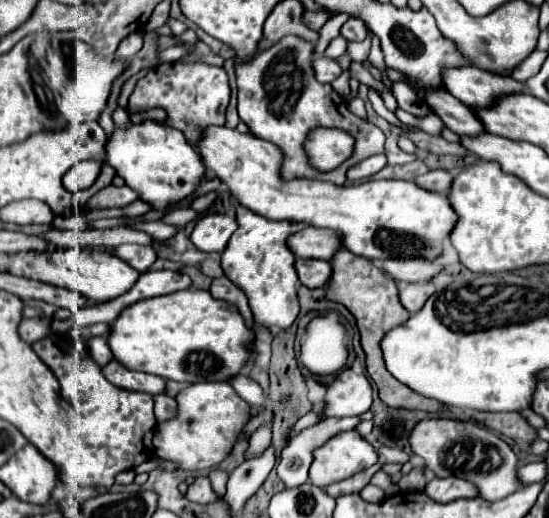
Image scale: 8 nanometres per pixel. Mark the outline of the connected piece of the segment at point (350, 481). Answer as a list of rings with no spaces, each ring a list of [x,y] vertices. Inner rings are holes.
[[[377,462],[375,466],[371,466],[371,468],[367,468],[367,470],[361,470],[361,472],[357,472],[355,476],[351,476],[351,478],[347,478],[347,480],[341,480],[341,482],[335,482],[335,484],[327,486],[325,490],[327,490],[327,494],[333,496],[333,498],[343,496],[343,494],[361,492],[361,490],[369,484],[369,480],[373,478],[373,474],[375,474],[377,470],[381,470],[381,468],[383,468],[383,464]]]

